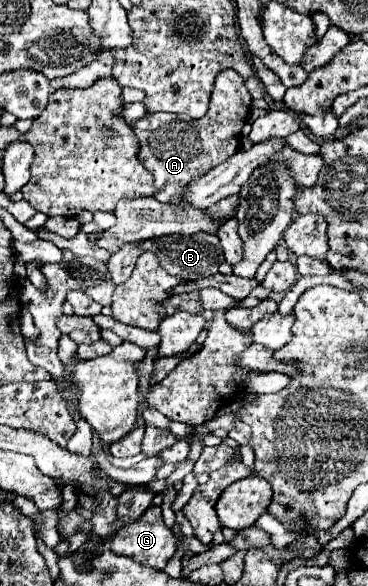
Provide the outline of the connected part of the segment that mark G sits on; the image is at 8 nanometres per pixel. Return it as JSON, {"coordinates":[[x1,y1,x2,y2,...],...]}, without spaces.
{"coordinates":[[149,506,139,520,119,528,109,540,109,548,117,556,127,556,149,568,163,570,175,554,175,542,173,532,163,524,161,508]]}

